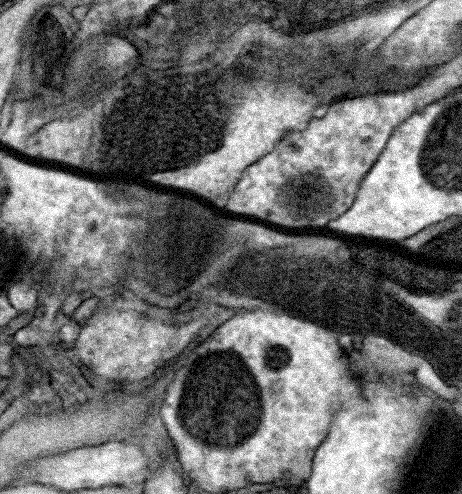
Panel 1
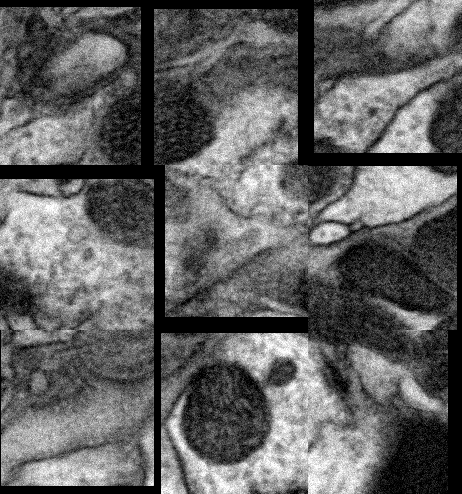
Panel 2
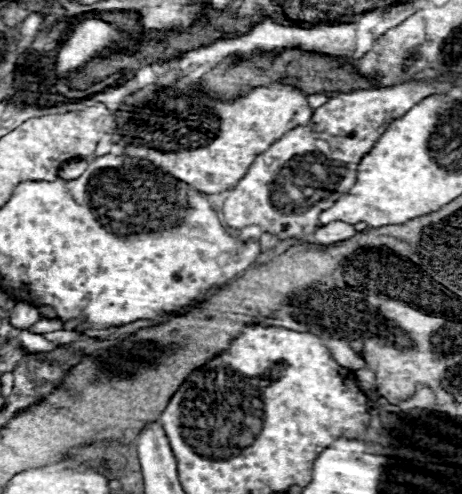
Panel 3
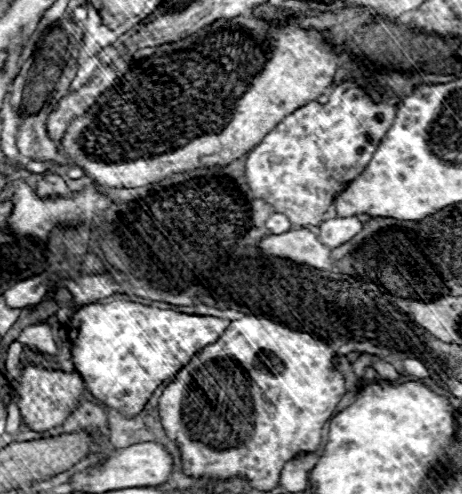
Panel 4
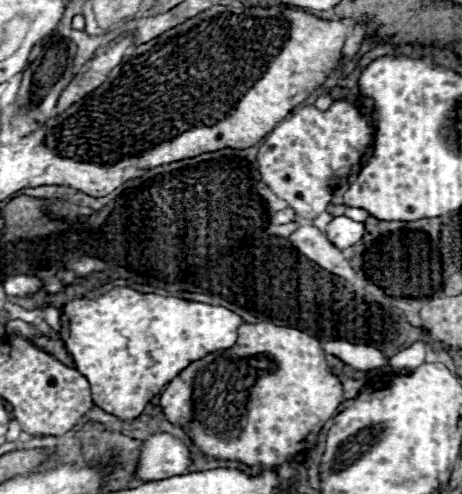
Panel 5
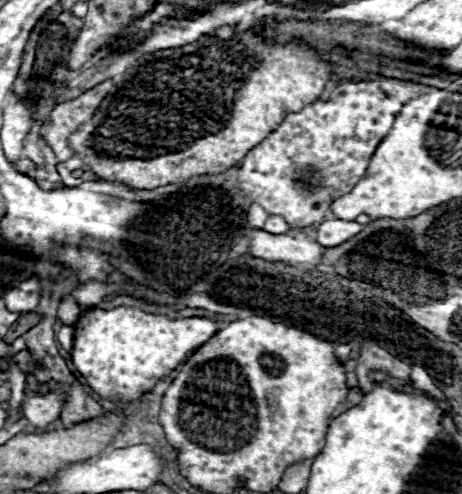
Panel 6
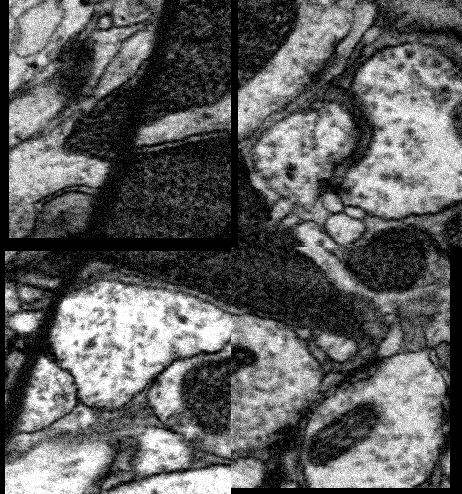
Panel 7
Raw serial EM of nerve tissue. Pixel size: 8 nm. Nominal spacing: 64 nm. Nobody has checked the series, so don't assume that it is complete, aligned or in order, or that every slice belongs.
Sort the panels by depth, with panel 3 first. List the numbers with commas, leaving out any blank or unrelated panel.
3, 2, 1, 6, 4, 5, 7

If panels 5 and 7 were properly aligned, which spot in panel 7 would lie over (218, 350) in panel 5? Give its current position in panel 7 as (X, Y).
(206, 349)

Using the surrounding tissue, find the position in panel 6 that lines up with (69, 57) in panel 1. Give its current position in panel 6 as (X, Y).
(71, 50)

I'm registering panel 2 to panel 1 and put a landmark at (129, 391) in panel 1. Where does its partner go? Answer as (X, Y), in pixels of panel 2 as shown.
(127, 391)

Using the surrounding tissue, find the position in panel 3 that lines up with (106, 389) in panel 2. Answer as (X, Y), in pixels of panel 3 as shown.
(106, 397)

